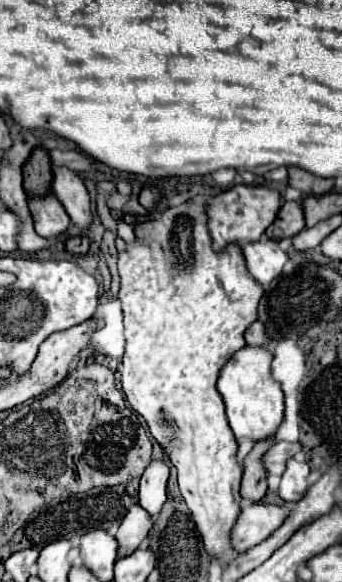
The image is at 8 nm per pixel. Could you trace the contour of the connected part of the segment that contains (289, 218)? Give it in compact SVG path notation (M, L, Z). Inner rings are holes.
M301 200L297 202L285 202L279 210L275 228L279 232L279 236L283 238L293 238L295 234L299 234L305 228L305 212L303 212L303 204Z

